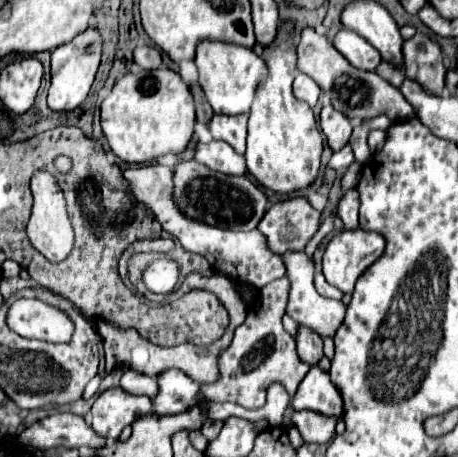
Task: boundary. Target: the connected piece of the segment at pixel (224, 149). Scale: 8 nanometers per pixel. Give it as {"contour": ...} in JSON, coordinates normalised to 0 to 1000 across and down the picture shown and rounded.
{"contour":[[[463,306],[454,315],[428,315],[424,350],[437,359],[450,359],[454,368],[472,376],[520,381],[520,385],[537,376],[533,341],[511,333],[511,324],[485,306]]]}

